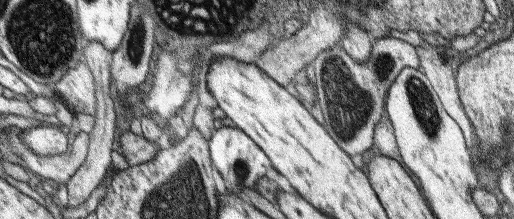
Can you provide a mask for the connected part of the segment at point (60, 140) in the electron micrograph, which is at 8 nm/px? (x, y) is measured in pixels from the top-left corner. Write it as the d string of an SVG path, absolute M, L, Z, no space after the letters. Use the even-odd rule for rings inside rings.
M32 127L22 132L21 139L24 144L42 156L64 154L68 152L68 146L70 146L68 134L58 127Z

